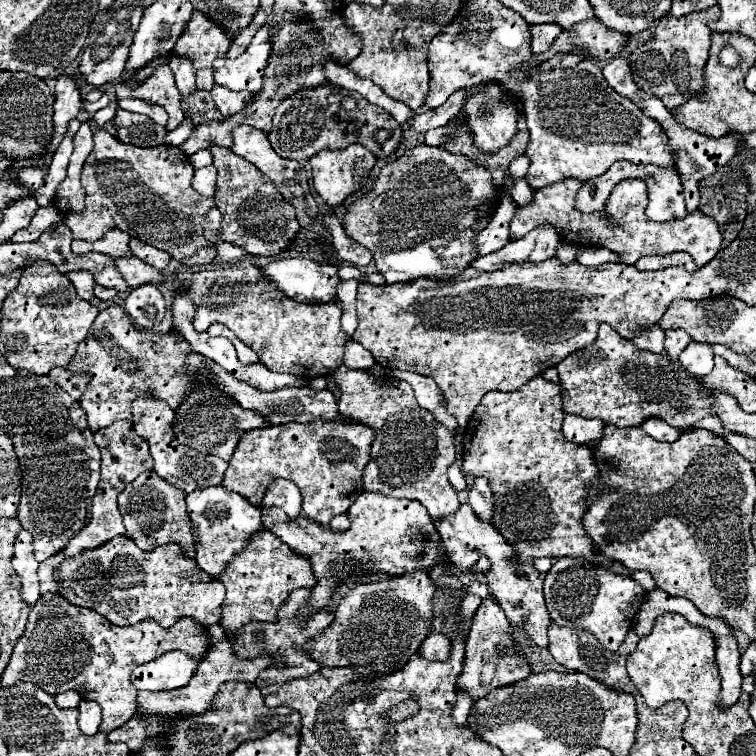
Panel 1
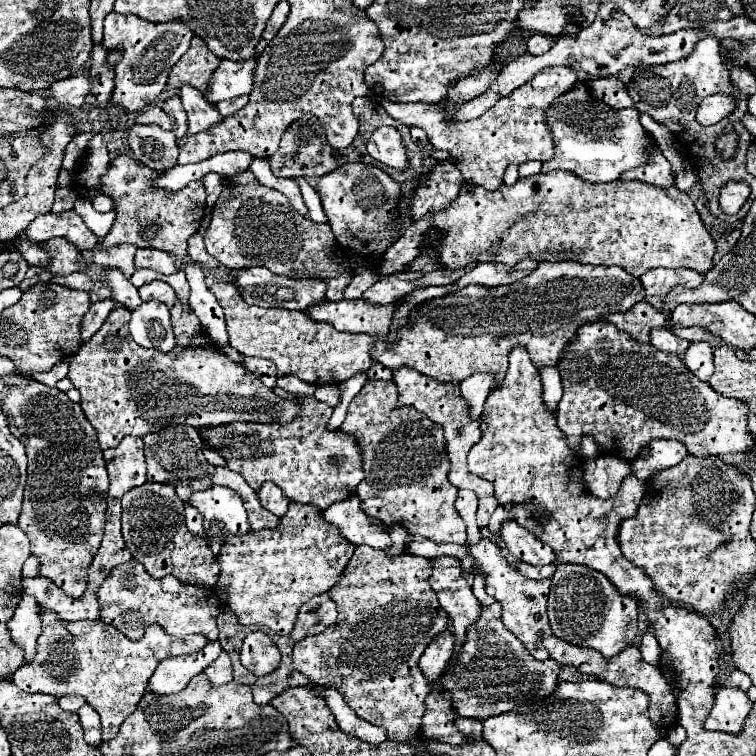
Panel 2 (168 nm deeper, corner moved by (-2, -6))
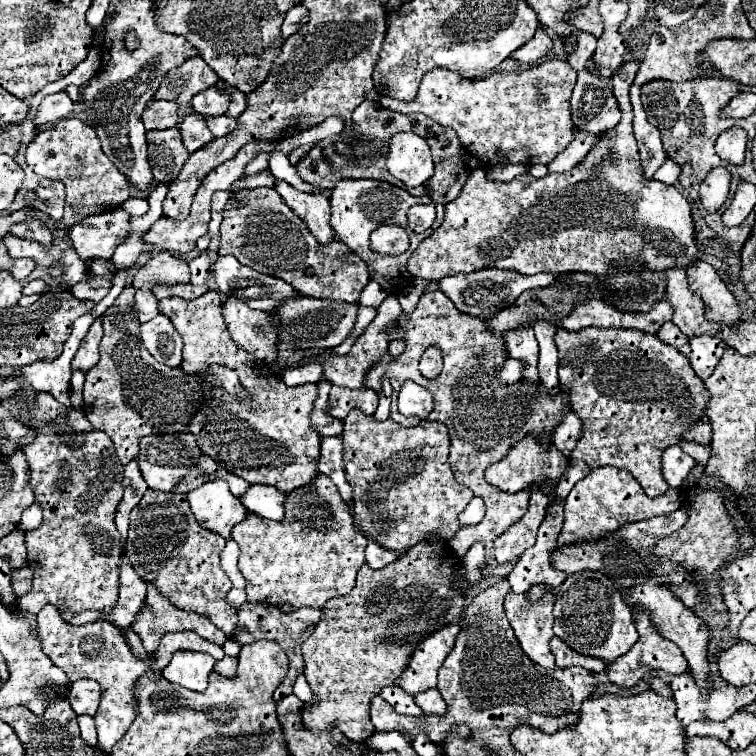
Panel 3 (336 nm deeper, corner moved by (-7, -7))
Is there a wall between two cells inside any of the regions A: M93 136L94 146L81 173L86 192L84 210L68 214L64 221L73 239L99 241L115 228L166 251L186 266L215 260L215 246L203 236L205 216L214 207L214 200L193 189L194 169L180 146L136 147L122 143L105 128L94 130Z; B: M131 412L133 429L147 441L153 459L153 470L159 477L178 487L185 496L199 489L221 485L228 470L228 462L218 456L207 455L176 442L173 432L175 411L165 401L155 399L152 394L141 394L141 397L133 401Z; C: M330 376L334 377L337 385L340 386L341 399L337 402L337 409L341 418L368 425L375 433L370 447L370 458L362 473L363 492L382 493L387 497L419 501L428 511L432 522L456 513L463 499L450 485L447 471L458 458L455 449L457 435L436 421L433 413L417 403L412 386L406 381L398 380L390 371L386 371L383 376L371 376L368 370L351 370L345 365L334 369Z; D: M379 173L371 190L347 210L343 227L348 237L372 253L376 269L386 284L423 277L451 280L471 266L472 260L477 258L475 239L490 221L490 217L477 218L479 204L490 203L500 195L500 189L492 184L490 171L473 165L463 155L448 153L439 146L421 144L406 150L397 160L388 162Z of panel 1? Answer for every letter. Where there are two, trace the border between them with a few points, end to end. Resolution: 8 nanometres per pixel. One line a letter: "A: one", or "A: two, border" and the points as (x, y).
A: one
B: one
C: one
D: one

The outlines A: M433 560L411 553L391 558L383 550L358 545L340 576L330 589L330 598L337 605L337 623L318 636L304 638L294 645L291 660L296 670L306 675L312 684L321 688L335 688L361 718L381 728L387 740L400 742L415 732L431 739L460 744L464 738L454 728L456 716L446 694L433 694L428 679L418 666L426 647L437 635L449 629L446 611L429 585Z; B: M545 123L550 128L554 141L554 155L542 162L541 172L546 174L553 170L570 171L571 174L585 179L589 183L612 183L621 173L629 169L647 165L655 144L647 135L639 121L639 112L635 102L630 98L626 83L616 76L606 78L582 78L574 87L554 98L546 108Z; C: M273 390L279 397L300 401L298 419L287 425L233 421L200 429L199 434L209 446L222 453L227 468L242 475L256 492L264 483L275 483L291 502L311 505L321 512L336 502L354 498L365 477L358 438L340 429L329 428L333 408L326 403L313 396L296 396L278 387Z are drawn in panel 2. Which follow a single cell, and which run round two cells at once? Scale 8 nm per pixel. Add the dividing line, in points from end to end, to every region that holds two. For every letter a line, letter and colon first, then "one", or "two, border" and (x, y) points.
A: two, border (431, 692), (425, 698), (425, 710), (421, 717), (419, 731)
B: two, border (587, 79), (586, 82), (590, 91), (610, 106), (614, 108), (634, 107)
C: one

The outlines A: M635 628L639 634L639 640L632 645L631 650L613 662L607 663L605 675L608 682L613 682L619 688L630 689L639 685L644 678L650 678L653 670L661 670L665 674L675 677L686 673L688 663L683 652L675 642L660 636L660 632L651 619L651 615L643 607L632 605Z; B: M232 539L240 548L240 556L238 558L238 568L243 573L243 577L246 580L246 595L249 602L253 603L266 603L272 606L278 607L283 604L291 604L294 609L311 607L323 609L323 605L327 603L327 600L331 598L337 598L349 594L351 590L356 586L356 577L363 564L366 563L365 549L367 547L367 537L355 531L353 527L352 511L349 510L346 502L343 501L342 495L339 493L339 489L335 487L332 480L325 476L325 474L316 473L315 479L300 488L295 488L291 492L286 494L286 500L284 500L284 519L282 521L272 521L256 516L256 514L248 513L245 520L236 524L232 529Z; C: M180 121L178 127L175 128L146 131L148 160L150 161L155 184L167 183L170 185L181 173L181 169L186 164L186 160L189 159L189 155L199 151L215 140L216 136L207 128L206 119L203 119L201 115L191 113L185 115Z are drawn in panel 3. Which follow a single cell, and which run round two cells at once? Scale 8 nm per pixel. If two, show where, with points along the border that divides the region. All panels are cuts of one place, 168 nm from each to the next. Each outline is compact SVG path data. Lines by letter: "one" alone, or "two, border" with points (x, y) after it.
A: one
B: one
C: two, border (178, 127), (183, 146), (189, 154)

